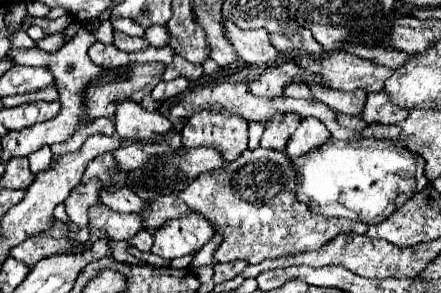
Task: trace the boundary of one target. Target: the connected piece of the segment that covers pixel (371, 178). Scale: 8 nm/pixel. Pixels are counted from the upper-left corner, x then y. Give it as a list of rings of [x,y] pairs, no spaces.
[[[332,139],[304,157],[294,157],[292,165],[300,177],[298,201],[304,201],[314,213],[324,217],[346,217],[370,225],[400,193],[412,197],[416,189],[416,155],[390,139],[360,139],[350,143]]]

